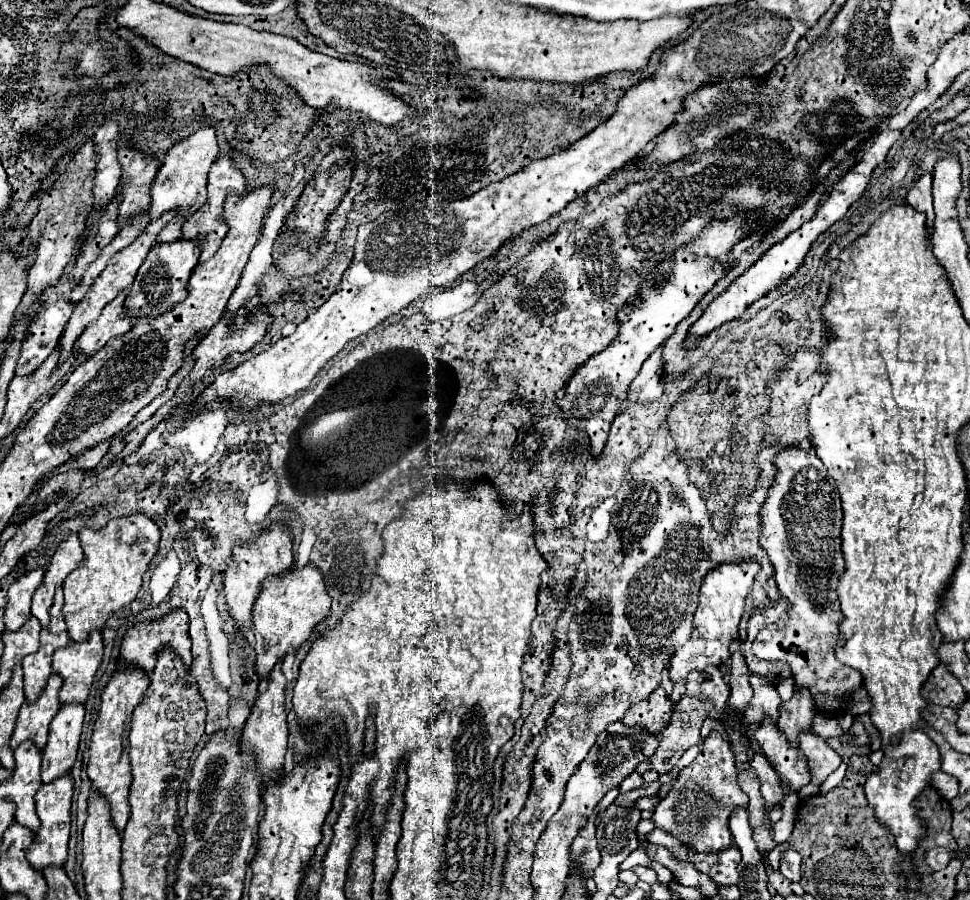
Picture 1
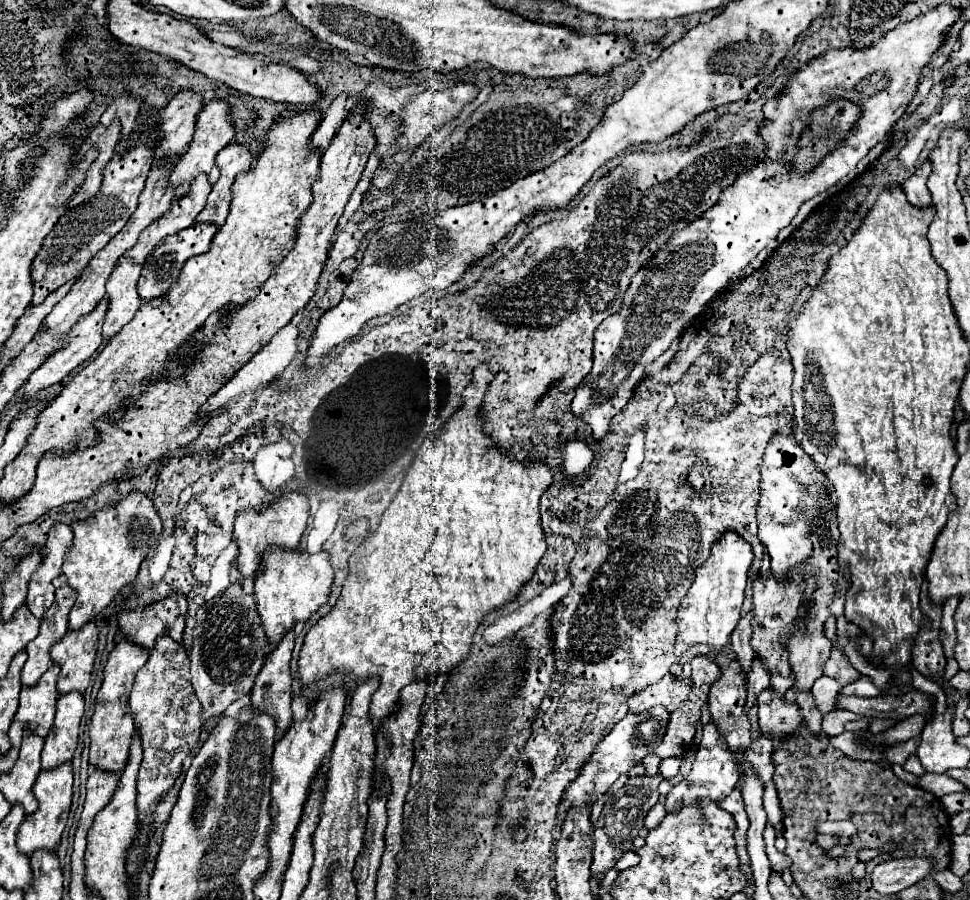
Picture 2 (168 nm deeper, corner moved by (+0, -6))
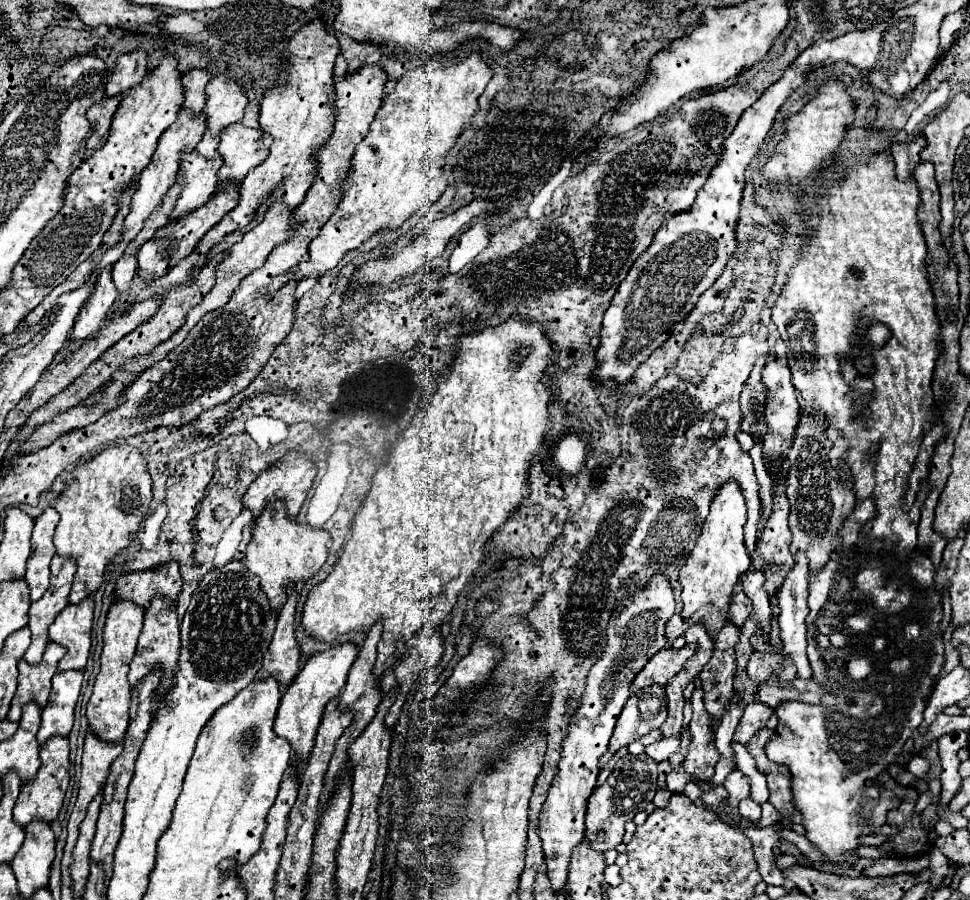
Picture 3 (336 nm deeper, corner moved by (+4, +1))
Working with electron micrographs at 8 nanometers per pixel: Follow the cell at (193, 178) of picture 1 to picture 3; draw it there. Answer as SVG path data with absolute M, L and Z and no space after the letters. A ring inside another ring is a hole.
M215 76L209 80L205 88L205 116L207 116L207 128L203 134L203 140L197 144L197 152L205 158L217 156L217 144L219 134L239 122L243 118L247 106L247 96L241 88L241 84L225 78Z

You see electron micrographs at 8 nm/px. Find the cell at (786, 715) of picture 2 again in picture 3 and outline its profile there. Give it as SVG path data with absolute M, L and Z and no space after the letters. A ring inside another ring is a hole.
M757 632L751 638L751 646L753 646L753 654L746 667L747 676L751 680L763 684L769 680L791 682L797 678L796 668L785 658L783 648L773 652L773 648L761 640L761 632Z

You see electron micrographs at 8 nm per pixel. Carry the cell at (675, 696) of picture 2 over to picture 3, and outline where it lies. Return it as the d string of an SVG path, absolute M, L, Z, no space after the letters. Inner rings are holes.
M685 646L679 652L673 652L671 648L663 648L661 652L657 652L649 664L645 664L645 668L635 676L633 684L631 684L631 694L639 692L645 686L651 684L659 684L665 686L665 682L669 682L677 672L681 672L685 668L685 662L693 656L695 646Z

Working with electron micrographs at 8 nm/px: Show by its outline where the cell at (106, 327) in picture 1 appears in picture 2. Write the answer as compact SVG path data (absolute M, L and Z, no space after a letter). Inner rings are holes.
M121 259L115 267L113 275L107 281L109 295L109 311L103 325L103 339L111 339L127 325L141 305L141 297L137 293L137 279L141 273L141 265L133 259Z

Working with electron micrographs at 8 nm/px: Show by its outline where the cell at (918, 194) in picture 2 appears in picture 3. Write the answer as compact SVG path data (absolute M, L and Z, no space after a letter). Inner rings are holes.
M915 138L909 144L893 144L893 160L897 164L897 180L913 180L913 170L919 164L919 152L913 150L923 150L925 148L925 138Z

